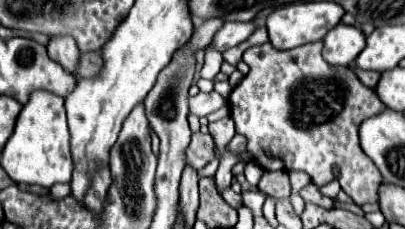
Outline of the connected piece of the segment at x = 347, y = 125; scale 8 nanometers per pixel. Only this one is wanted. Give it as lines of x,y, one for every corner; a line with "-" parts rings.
322,41
300,45
290,51
274,49
272,43
256,45
246,49
242,61
248,63
250,71
232,89
228,97
230,117
236,123
236,133
248,139
248,155
266,171
304,171
312,177
314,185
326,185
334,179
332,167
340,167
340,185
352,197
354,203
378,203
378,189
382,175
374,169
374,163
358,143
358,125
384,109
376,91
362,85
350,67
334,67
322,59

